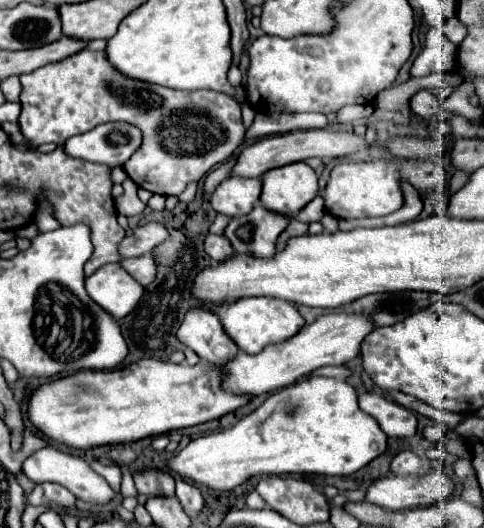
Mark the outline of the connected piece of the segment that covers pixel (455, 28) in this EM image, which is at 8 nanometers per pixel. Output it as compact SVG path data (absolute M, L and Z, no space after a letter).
M458 18L446 20L446 24L442 26L442 32L444 32L446 38L448 38L450 42L454 42L454 44L460 44L460 42L464 40L464 36L466 36L466 28L464 28L464 24L458 22Z

